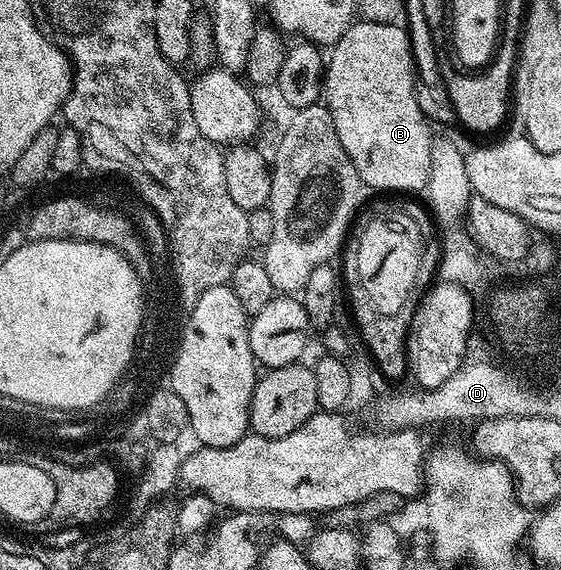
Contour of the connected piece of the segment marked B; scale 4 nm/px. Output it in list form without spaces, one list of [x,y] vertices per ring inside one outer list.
[[[357,20],[327,54],[322,101],[334,119],[334,131],[346,147],[346,155],[369,190],[427,190],[434,134],[428,130],[416,89],[412,44],[405,27]]]

